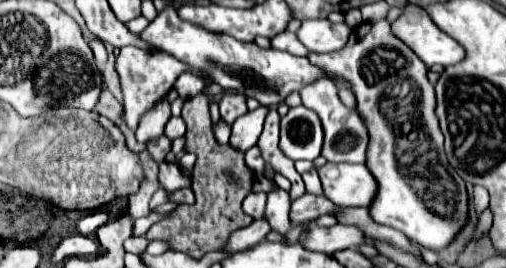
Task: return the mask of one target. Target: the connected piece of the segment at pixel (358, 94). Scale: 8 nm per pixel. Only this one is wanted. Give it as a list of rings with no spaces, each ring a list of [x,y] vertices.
[[[385,18],[353,28],[349,42],[341,50],[327,54],[309,52],[307,58],[319,64],[319,68],[351,80],[357,110],[371,136],[367,168],[379,184],[369,216],[377,224],[403,232],[423,248],[435,252],[447,248],[469,220],[469,194],[465,180],[445,158],[427,66],[391,32],[391,24]]]

